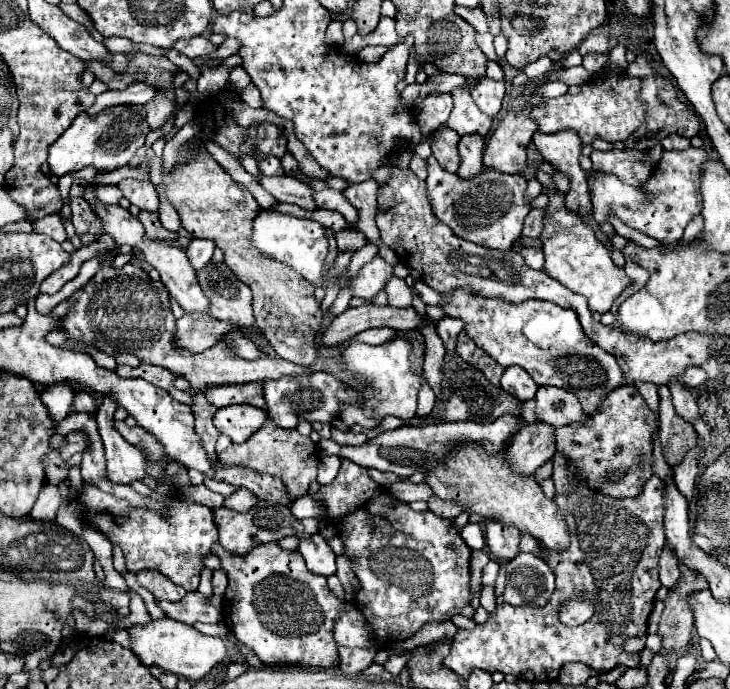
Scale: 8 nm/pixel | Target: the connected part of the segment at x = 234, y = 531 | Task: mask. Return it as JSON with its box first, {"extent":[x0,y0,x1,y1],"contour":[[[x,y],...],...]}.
{"extent":[213,501,320,555],"contour":[[[258,501],[248,513],[238,513],[222,506],[214,509],[213,515],[218,525],[219,543],[224,549],[228,549],[228,553],[242,553],[242,555],[250,553],[256,545],[280,541],[282,537],[288,537],[288,535],[306,537],[310,533],[318,533],[318,525],[320,525],[320,521],[316,519],[296,521],[288,505],[276,505],[272,501]]]}

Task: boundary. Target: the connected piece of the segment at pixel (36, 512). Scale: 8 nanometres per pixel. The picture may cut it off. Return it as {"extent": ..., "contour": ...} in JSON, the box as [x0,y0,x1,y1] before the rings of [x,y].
{"extent":[32,483,62,521],"contour":[[[46,483],[40,491],[40,497],[36,501],[36,507],[32,509],[32,517],[36,521],[52,521],[56,517],[56,511],[58,507],[62,505],[62,493],[60,493],[60,487],[58,485],[52,485],[52,483]]]}

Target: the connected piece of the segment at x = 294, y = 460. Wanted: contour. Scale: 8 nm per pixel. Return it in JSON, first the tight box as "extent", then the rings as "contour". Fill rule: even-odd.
{"extent":[218,421,320,501],"contour":[[[266,421],[260,433],[254,433],[248,441],[236,445],[232,443],[226,451],[218,455],[222,467],[248,467],[256,473],[268,473],[272,477],[282,479],[286,495],[294,501],[306,495],[308,485],[316,481],[316,467],[318,467],[320,451],[310,437],[300,435],[296,429],[282,429],[272,421]]]}

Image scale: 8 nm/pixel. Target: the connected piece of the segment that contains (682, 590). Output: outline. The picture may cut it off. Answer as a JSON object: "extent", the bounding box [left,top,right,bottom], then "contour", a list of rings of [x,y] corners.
{"extent":[658,575,708,653],"contour":[[[698,575],[694,581],[686,581],[682,577],[664,599],[666,607],[660,617],[658,635],[662,637],[662,649],[666,653],[686,653],[694,629],[694,613],[688,599],[700,589],[708,589],[708,581],[704,577]]]}

